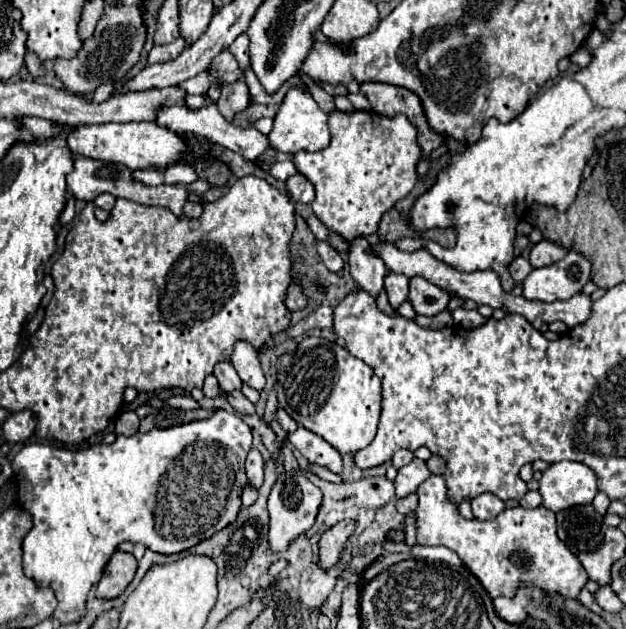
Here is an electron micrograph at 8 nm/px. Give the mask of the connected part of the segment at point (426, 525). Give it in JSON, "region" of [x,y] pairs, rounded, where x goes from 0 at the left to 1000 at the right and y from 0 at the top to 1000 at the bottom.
{"region":[[[687,755],[668,774],[668,806],[665,819],[665,847],[668,866],[709,866],[738,889],[738,895],[767,921],[780,946],[815,949],[824,946],[831,933],[859,933],[872,946],[895,946],[920,952],[933,930],[942,924],[933,898],[888,851],[888,822],[885,812],[875,812],[869,803],[856,809],[805,809],[796,822],[780,828],[741,825],[732,816],[728,800],[716,793],[712,765],[706,755]]]}

